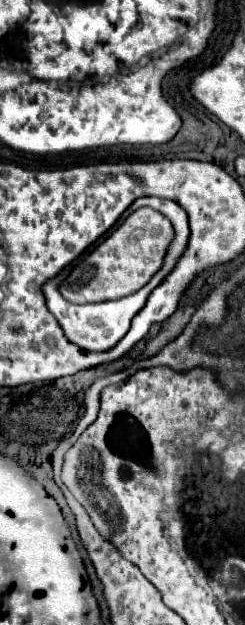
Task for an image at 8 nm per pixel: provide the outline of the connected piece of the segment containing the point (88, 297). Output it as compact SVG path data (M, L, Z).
M136 209L106 241L74 265L68 279L60 285L60 293L72 303L98 303L136 293L160 269L168 241L172 241L170 221L154 209Z

